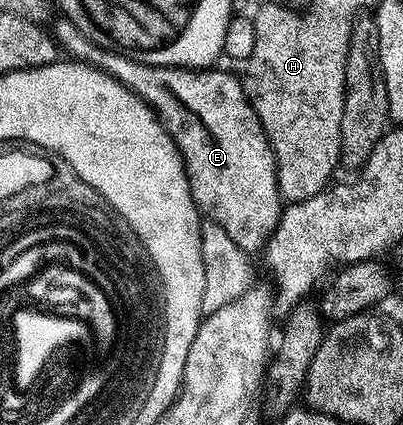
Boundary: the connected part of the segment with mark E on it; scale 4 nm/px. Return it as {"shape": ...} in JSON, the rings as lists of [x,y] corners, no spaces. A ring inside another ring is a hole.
{"shape":[[[59,16],[59,21],[52,28],[52,36],[63,50],[66,49],[71,58],[85,61],[87,65],[95,65],[103,69],[110,77],[116,78],[121,85],[128,87],[158,115],[158,120],[166,128],[174,146],[182,156],[186,167],[186,178],[199,210],[209,220],[214,221],[224,231],[228,231],[232,243],[240,247],[247,255],[265,250],[266,240],[274,233],[278,220],[282,218],[284,202],[278,191],[274,153],[270,150],[268,139],[264,135],[264,127],[250,106],[246,92],[242,90],[241,80],[237,76],[225,73],[219,67],[211,67],[201,71],[197,69],[176,69],[173,65],[146,65],[143,61],[135,61],[125,53],[113,49],[103,49],[75,27],[66,16]]]}

